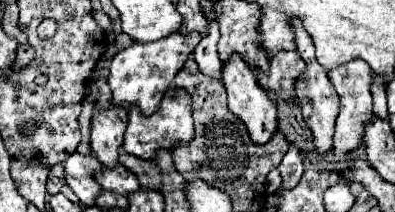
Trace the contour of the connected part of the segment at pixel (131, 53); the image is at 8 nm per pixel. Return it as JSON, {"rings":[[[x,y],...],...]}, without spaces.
{"rings":[[[173,31],[173,35],[167,35],[165,39],[151,41],[151,43],[133,43],[131,47],[119,51],[111,59],[111,69],[109,69],[109,79],[107,79],[113,91],[113,103],[139,105],[143,115],[151,115],[153,111],[157,111],[165,89],[173,85],[175,73],[183,67],[189,53],[197,47],[199,41],[201,41],[199,31],[189,31],[185,35],[179,31]]]}

